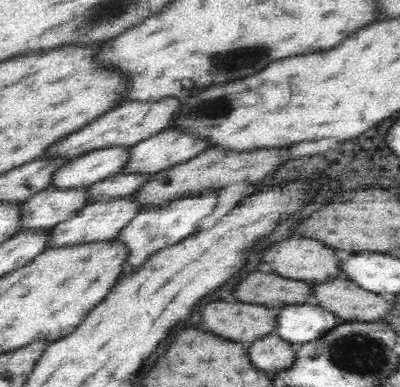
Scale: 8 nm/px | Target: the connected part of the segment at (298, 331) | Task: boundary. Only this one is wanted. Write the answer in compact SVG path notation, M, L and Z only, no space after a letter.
M313 301L296 303L279 309L274 331L281 339L298 346L324 336L337 323L333 314Z

